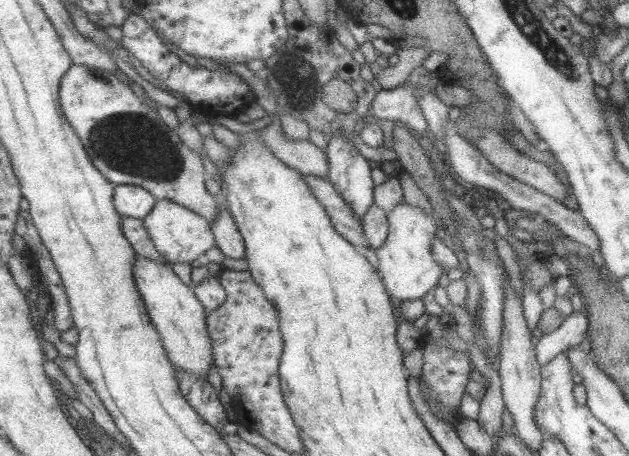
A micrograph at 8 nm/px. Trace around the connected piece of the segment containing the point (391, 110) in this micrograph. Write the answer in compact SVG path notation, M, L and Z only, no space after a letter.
M410 83L390 89L380 87L372 114L379 119L404 124L427 136L429 125L419 108L416 88Z

